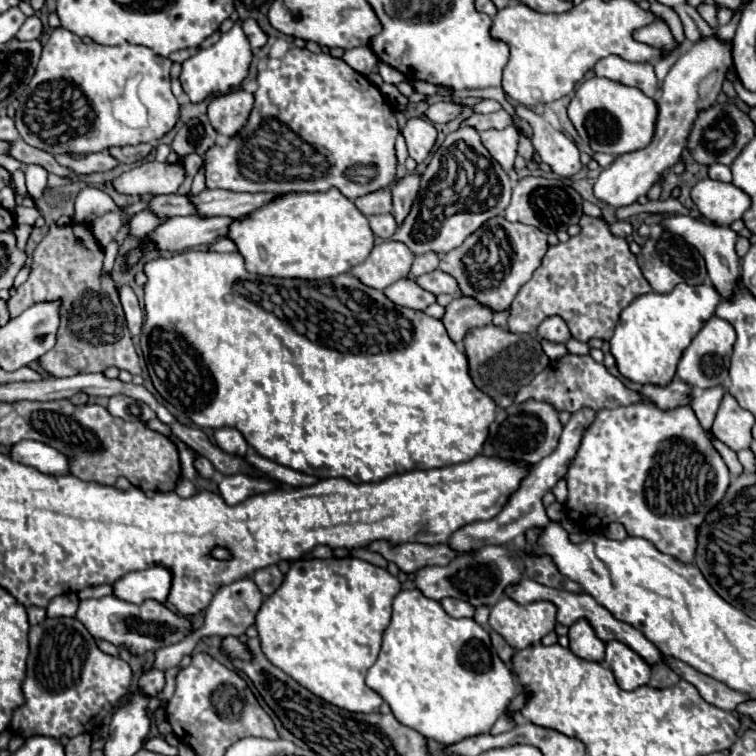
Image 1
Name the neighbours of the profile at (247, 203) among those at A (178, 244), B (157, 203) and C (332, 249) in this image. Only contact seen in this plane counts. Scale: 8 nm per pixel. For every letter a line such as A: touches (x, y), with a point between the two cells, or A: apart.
A: touches (214, 216)
B: touches (191, 203)
C: touches (255, 209)

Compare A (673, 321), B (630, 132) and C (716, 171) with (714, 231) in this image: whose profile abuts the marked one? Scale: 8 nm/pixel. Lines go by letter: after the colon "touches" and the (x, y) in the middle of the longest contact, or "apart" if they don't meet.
A: touches (716, 291)
B: apart
C: apart

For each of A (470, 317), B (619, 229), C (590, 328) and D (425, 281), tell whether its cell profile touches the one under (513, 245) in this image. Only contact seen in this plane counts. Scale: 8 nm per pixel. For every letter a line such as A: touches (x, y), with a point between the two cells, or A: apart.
A: touches (477, 302)
B: apart
C: touches (529, 278)
D: touches (453, 279)

